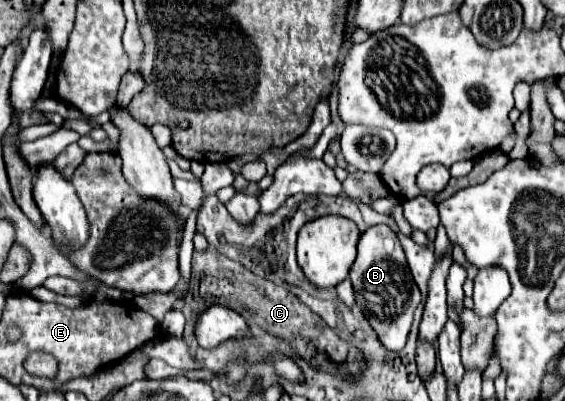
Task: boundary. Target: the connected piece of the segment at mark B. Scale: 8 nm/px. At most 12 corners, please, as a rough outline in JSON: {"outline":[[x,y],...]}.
{"outline":[[387,225],[361,235],[355,301],[401,351],[421,293]]}

